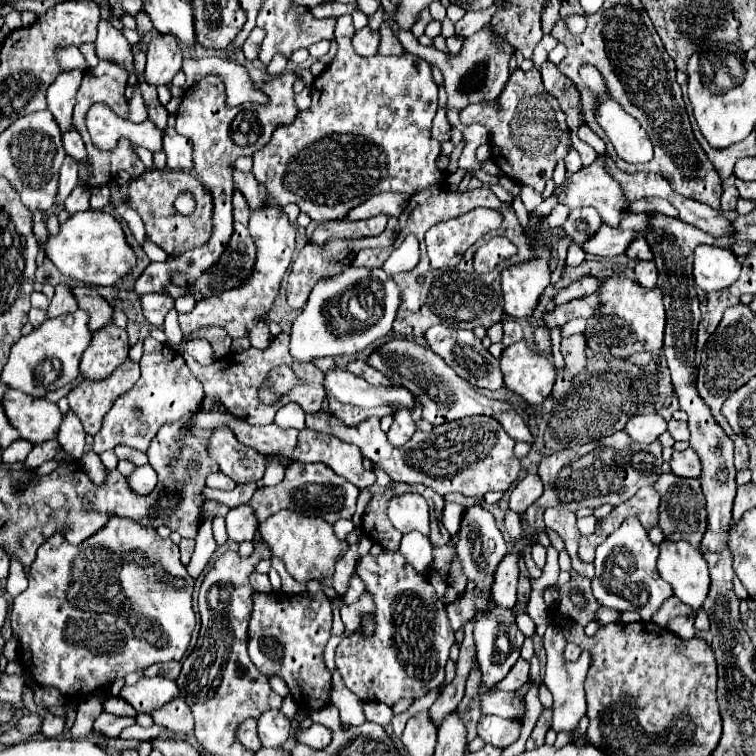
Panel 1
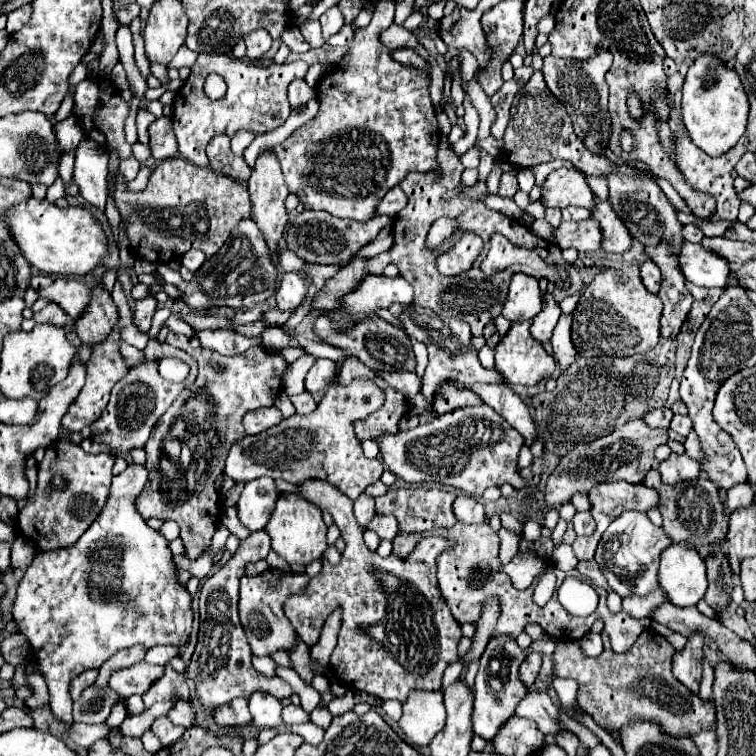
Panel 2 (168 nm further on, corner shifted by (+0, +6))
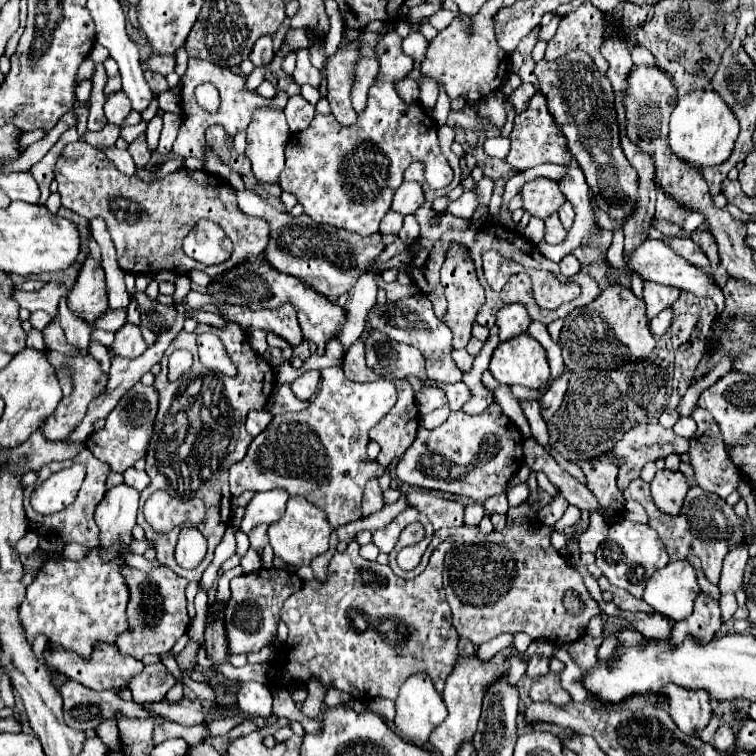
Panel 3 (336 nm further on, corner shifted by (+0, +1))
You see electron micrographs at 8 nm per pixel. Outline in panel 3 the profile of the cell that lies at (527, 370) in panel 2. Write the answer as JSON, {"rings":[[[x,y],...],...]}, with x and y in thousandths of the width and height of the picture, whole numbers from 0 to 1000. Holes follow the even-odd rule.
{"rings":[[[692,439],[655,460],[647,492],[673,511],[689,508],[697,513],[713,513],[726,500],[724,468],[708,447]]]}

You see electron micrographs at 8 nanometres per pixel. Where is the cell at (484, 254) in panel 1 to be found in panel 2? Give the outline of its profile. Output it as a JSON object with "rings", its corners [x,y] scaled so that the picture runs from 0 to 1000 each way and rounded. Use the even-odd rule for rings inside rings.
{"rings":[[[663,308],[649,311],[647,335],[636,345],[636,358],[642,364],[655,364],[655,361],[665,358],[668,353],[676,353],[679,348],[694,348],[705,356],[716,356],[721,351],[718,343],[710,337],[710,332],[684,327],[671,313],[665,313]]]}

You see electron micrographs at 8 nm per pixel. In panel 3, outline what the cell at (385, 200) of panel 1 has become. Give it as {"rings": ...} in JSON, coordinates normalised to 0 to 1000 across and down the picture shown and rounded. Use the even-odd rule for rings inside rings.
{"rings":[[[533,241],[520,262],[520,278],[530,283],[549,283],[549,278],[562,267],[562,254],[552,241]]]}

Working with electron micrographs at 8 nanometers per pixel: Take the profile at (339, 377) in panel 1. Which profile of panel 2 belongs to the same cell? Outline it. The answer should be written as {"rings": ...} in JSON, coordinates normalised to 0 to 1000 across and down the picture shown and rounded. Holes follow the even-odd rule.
{"rings":[[[419,475],[417,483],[409,488],[406,499],[403,499],[403,512],[409,520],[419,520],[419,517],[430,517],[433,507],[438,507],[446,496],[446,480],[438,475]]]}

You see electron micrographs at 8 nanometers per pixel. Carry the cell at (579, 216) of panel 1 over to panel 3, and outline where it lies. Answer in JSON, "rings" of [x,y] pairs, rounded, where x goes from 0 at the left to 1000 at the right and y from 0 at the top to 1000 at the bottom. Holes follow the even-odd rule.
{"rings":[[[747,267],[742,275],[739,275],[739,291],[742,291],[742,296],[745,296],[745,302],[747,304],[753,304],[755,302],[755,296],[758,296],[758,288],[761,288],[761,278],[758,278],[758,272],[753,270],[753,267]]]}

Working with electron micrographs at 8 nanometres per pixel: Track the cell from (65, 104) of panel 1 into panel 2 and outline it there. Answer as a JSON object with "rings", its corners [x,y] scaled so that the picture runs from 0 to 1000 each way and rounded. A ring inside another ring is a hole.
{"rings":[[[97,152],[73,163],[73,176],[75,176],[75,187],[78,187],[78,194],[83,197],[83,202],[99,200],[104,187],[110,184],[110,168],[107,168],[104,157]]]}

